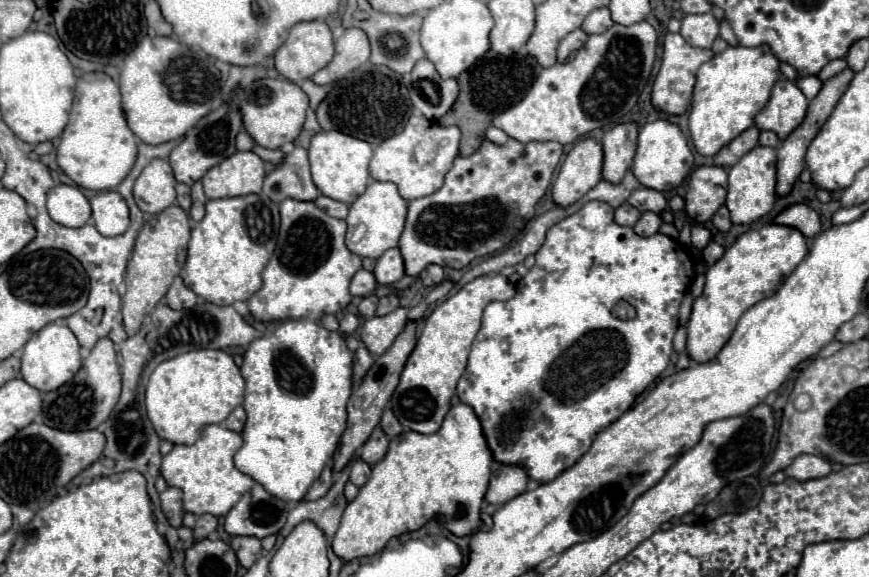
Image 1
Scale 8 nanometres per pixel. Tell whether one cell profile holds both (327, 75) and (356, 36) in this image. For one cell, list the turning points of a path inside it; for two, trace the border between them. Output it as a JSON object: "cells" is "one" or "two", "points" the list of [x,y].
{"cells":"one","points":[[342,58]]}

